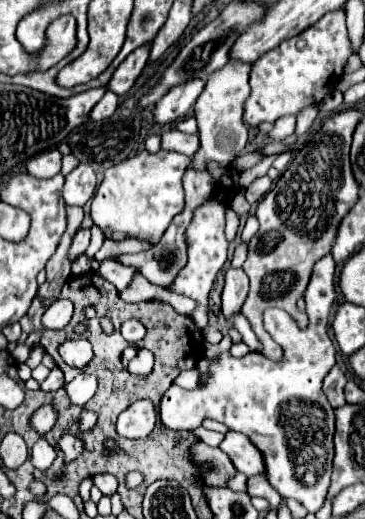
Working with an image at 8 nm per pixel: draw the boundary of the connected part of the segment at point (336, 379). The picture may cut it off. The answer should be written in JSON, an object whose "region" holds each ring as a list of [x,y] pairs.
{"region":[[[335,366],[335,368],[327,374],[327,378],[325,378],[325,382],[323,382],[323,392],[325,392],[325,396],[327,396],[327,400],[329,400],[329,404],[331,404],[333,408],[339,408],[339,406],[345,404],[345,396],[343,396],[345,384],[347,384],[345,374]]]}

